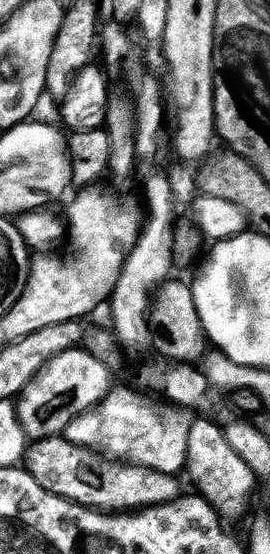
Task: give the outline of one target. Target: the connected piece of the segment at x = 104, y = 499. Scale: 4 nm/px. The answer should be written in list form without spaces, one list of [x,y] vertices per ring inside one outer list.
[[[63,435],[34,442],[26,450],[25,468],[37,483],[41,483],[41,487],[45,487],[45,491],[100,511],[135,511],[140,507],[150,507],[167,495],[162,493],[170,491],[172,481],[170,476],[156,479],[146,469],[108,459],[102,452],[77,445]]]

